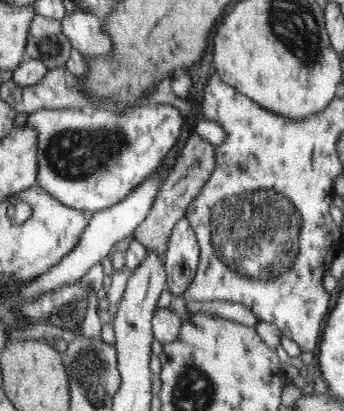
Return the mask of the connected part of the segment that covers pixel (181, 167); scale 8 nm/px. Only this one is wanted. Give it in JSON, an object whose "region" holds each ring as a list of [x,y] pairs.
{"region":[[[193,132],[183,146],[181,154],[175,160],[171,172],[167,174],[167,180],[163,182],[160,194],[157,194],[151,214],[134,232],[134,237],[147,249],[155,251],[159,257],[165,258],[167,243],[169,243],[169,237],[173,232],[175,223],[186,215],[187,207],[191,206],[195,197],[201,193],[203,185],[209,181],[214,172],[214,168],[217,166],[215,156],[215,145],[205,141],[198,133]]]}

